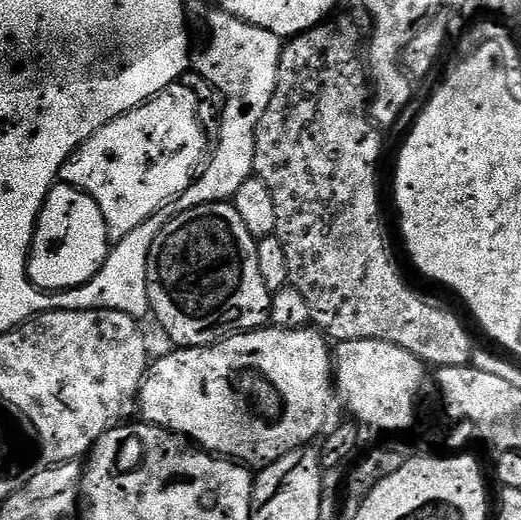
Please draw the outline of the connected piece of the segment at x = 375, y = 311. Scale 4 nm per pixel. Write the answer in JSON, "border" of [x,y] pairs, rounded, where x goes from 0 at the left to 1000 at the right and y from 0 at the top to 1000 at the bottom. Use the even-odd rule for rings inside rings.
{"border":[[[643,38],[610,46],[576,69],[557,71],[541,87],[536,115],[536,138],[530,142],[530,169],[524,173],[522,194],[501,221],[489,250],[489,321],[488,337],[516,365],[524,381],[524,404],[532,404],[532,435],[524,452],[547,473],[547,504],[555,512],[557,552],[578,558],[585,581],[593,581],[597,612],[607,633],[643,658],[662,654],[722,654],[747,658],[754,665],[770,665],[770,673],[785,673],[814,702],[846,708],[887,708],[902,702],[904,646],[889,633],[889,623],[866,600],[810,577],[785,548],[774,540],[766,525],[766,508],[743,471],[743,446],[735,440],[735,400],[727,394],[727,298],[735,292],[735,269],[727,263],[729,248],[706,217],[708,146],[697,140],[697,123],[689,117],[689,54],[674,38]]]}

